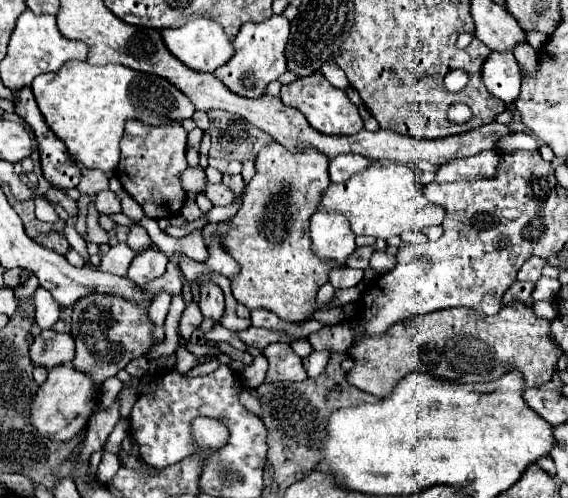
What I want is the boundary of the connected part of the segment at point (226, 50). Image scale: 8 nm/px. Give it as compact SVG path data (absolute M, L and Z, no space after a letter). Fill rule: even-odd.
M195 18L195 20L189 20L181 28L161 30L161 36L163 36L163 42L169 48L169 52L179 62L183 62L187 68L191 68L195 72L215 72L219 66L223 66L233 56L231 38L225 36L223 28L209 18Z

